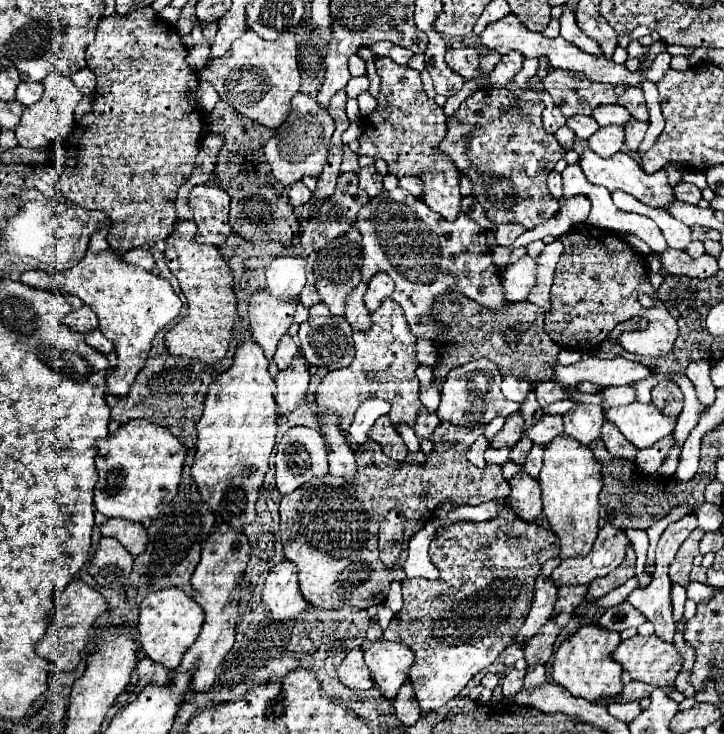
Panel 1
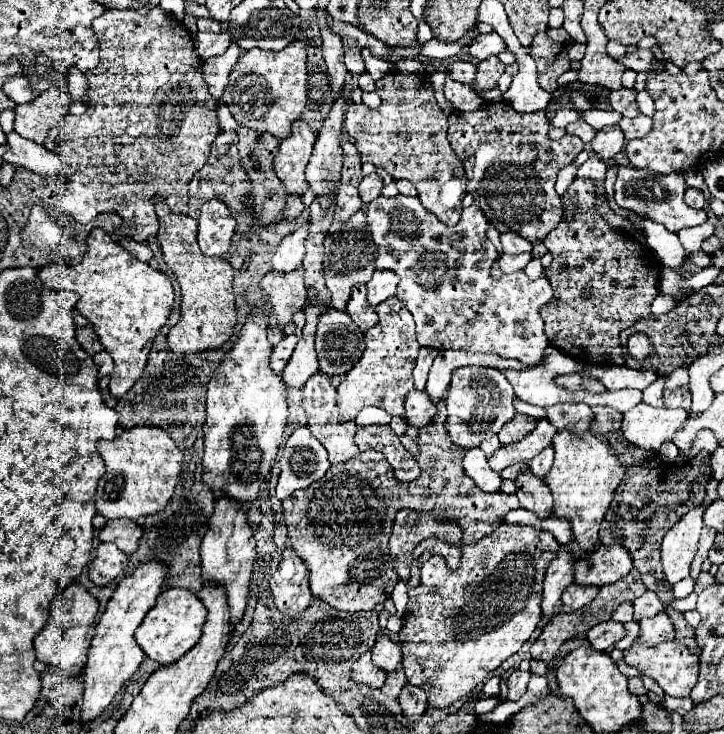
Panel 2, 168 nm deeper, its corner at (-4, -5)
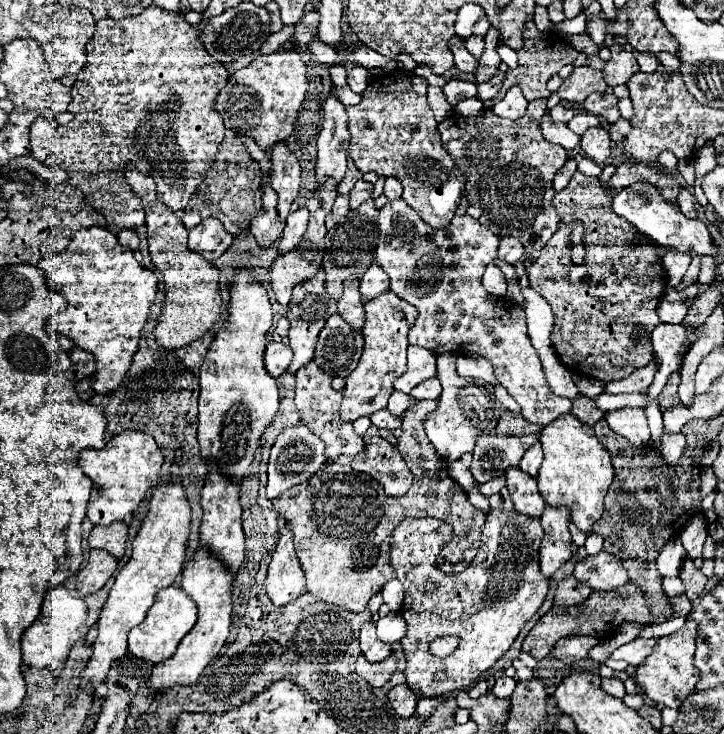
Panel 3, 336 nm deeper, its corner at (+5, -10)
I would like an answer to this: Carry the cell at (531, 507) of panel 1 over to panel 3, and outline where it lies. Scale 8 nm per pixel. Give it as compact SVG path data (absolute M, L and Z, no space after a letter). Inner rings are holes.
M518 466L516 468L508 468L506 476L506 488L514 500L514 510L526 514L526 516L536 516L540 518L544 512L544 498L538 492L536 486L536 478L528 476L526 472L522 472Z

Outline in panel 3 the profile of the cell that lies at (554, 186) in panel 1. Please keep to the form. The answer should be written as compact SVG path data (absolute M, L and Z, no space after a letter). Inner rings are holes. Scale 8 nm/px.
M570 158L562 168L560 168L560 172L558 172L558 184L562 184L562 186L554 186L554 190L556 192L560 192L560 190L564 190L566 186L564 184L568 184L570 182L570 178L572 178L572 174L576 172L576 160L574 158Z

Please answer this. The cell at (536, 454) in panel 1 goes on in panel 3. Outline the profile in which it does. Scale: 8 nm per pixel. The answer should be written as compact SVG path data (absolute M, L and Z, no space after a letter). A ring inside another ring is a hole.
M536 442L536 444L532 444L532 446L526 450L526 454L522 456L520 468L522 468L524 472L528 472L530 476L536 476L540 464L542 464L542 446L540 446L540 442Z

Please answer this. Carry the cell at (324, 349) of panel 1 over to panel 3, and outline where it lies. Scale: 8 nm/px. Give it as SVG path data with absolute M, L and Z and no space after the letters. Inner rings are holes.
M332 314L320 332L314 362L330 376L346 378L360 360L364 336L340 314Z

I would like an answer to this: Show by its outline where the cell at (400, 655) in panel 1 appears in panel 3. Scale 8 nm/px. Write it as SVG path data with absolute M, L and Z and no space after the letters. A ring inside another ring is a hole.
M366 622L360 628L360 648L368 662L380 662L392 652L392 648L376 636L376 626L372 622Z

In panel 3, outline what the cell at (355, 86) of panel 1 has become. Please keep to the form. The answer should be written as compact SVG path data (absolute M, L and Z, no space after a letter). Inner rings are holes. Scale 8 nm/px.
M354 66L350 72L348 72L348 86L356 92L356 94L362 94L368 86L368 70L366 68L360 68L360 66Z

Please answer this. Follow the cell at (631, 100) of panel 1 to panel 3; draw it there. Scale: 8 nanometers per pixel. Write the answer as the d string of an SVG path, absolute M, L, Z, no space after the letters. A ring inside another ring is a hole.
M590 94L584 100L582 106L584 106L586 112L590 112L594 116L600 116L608 124L612 124L612 122L616 122L620 118L618 98L614 94Z

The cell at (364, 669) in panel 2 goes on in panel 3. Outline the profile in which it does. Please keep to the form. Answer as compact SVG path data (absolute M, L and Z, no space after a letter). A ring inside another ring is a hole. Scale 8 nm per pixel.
M360 656L358 662L356 662L356 672L358 672L366 682L370 682L372 686L382 688L382 686L390 680L390 676L396 672L396 658L394 658L394 656L388 656L388 658L382 660L382 662L370 664L364 656Z

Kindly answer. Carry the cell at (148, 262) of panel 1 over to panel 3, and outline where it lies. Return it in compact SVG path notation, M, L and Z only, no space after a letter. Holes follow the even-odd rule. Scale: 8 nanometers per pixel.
M128 228L120 230L118 232L118 240L120 240L122 246L126 246L130 250L138 250L138 234L134 230L128 230Z

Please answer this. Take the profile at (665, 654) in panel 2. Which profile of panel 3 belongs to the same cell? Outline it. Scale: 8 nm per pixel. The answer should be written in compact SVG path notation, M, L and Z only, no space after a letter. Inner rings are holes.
M688 618L686 624L678 632L658 638L654 652L648 656L648 660L642 666L638 666L634 680L654 704L666 704L668 708L680 708L680 704L694 692L694 686L700 680L700 674L696 672L696 666L694 666L696 628L698 628L696 620Z

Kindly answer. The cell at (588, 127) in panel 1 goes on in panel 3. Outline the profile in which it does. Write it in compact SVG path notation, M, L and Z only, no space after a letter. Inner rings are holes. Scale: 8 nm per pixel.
M544 114L540 120L540 130L542 136L550 142L550 144L560 144L566 150L574 150L580 144L580 136L574 134L564 122L554 122L550 118L550 114Z

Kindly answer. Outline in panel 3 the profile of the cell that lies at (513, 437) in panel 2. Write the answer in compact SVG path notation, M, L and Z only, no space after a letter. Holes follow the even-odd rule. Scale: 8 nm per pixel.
M504 412L504 416L500 416L494 432L496 434L536 434L540 432L542 426L538 424L528 424L528 420L524 420L520 414L514 412Z

